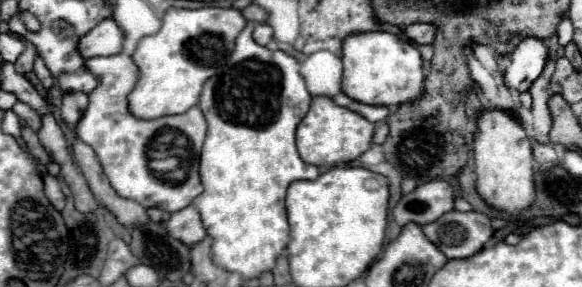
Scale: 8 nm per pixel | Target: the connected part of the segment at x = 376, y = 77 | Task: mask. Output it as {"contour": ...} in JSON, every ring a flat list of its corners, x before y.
{"contour":[[374,31,346,37,342,63,342,91,354,101,378,107,392,107,402,103,414,103,424,95,424,69,416,45,402,41,392,33]]}

